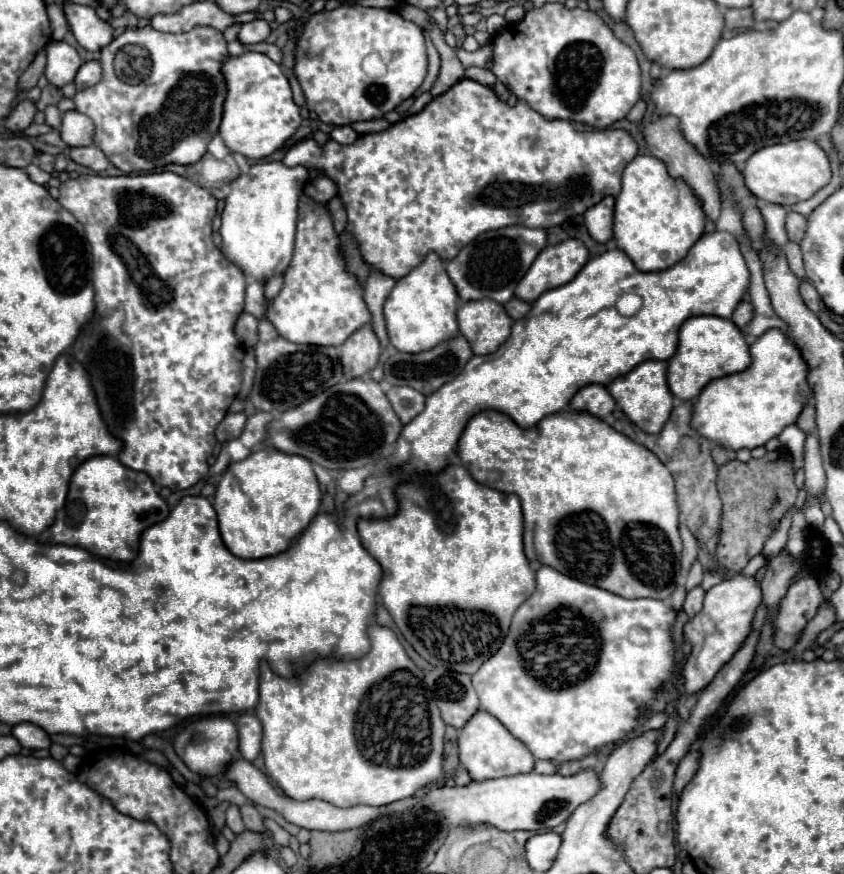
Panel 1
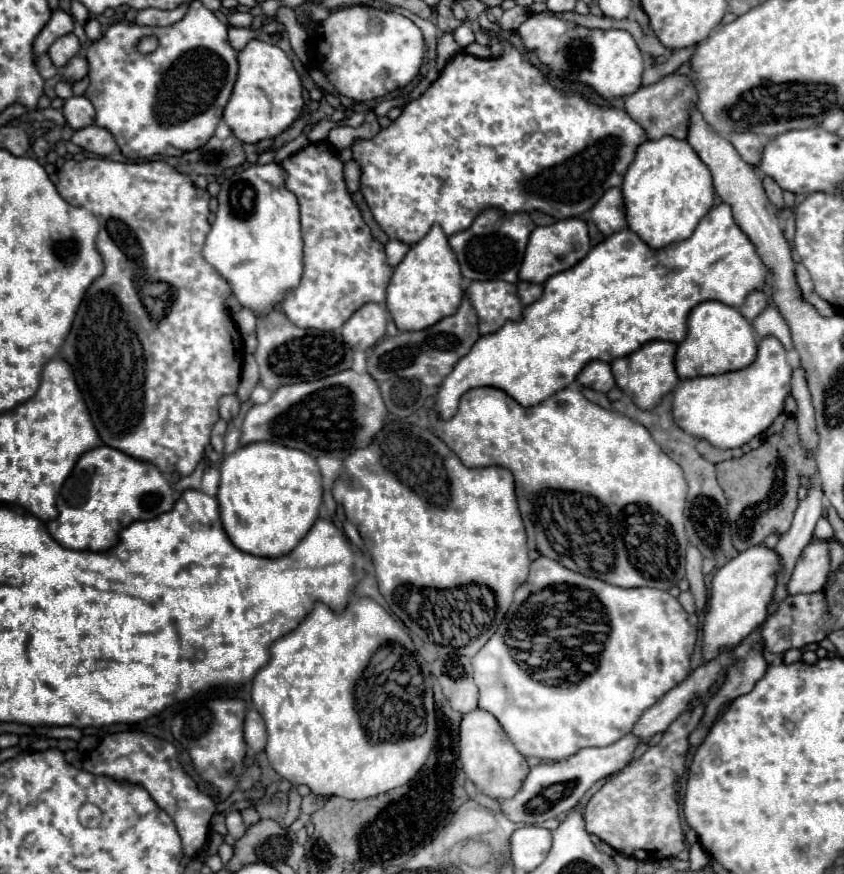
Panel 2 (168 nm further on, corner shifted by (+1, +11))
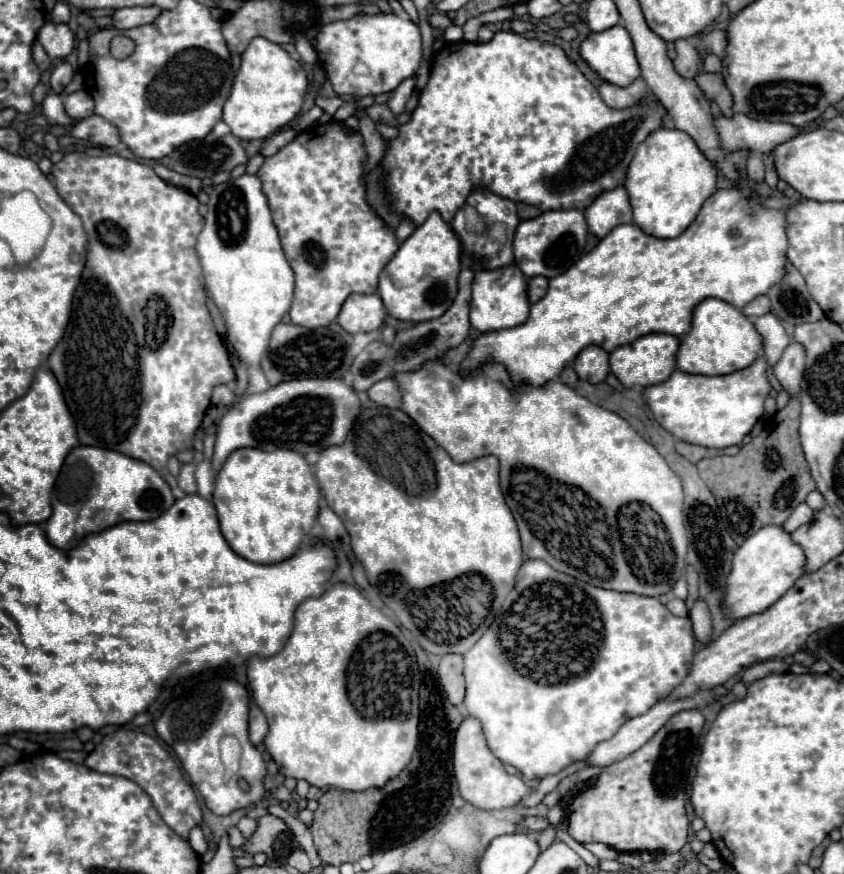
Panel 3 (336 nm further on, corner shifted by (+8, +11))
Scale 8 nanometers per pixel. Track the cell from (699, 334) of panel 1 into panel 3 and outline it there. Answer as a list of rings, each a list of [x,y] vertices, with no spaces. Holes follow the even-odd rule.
[[[704,299],[704,303],[700,303],[694,311],[690,333],[682,337],[676,363],[678,369],[686,373],[726,375],[752,365],[760,353],[762,335],[740,309],[724,303],[722,299]]]

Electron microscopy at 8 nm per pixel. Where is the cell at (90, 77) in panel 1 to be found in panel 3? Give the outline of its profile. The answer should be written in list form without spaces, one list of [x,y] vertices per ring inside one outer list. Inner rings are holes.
[[[66,61],[58,63],[58,65],[52,69],[52,75],[50,75],[50,87],[52,87],[52,91],[54,91],[54,93],[62,93],[64,87],[72,81],[72,77],[74,77],[72,65],[66,63]]]

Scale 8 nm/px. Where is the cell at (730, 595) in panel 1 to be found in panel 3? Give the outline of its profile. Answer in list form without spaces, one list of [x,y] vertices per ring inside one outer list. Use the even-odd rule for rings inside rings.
[[[776,525],[762,527],[756,535],[750,535],[734,553],[732,559],[732,573],[726,581],[724,593],[724,611],[730,617],[744,619],[754,613],[766,611],[776,599],[780,599],[796,579],[804,573],[806,555],[798,543],[792,541],[790,533]]]

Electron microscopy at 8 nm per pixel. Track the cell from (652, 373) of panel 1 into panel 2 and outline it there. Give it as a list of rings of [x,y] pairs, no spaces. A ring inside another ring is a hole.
[[[651,341],[647,345],[643,345],[639,351],[615,359],[611,363],[611,371],[613,377],[617,381],[617,387],[631,397],[631,401],[639,407],[639,409],[653,409],[661,403],[661,399],[673,391],[675,383],[679,381],[675,367],[673,367],[673,355],[675,355],[675,345],[667,343],[667,341]]]

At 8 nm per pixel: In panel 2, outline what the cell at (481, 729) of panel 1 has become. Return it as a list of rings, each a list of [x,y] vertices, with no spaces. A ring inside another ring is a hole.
[[[475,709],[467,715],[463,715],[459,735],[461,735],[459,757],[463,763],[465,775],[485,795],[489,795],[493,799],[513,797],[519,791],[521,781],[525,779],[529,765],[527,765],[525,755],[519,755],[519,751],[515,751],[515,745],[511,743],[511,739],[507,739],[507,733],[503,731],[503,727],[499,727],[499,721],[489,711]]]

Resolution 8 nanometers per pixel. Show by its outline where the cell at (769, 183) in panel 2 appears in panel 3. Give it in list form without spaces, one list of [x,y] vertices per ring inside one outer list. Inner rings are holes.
[[[748,153],[746,171],[748,171],[748,177],[754,179],[754,181],[762,181],[764,179],[764,163],[762,163],[760,153]]]

